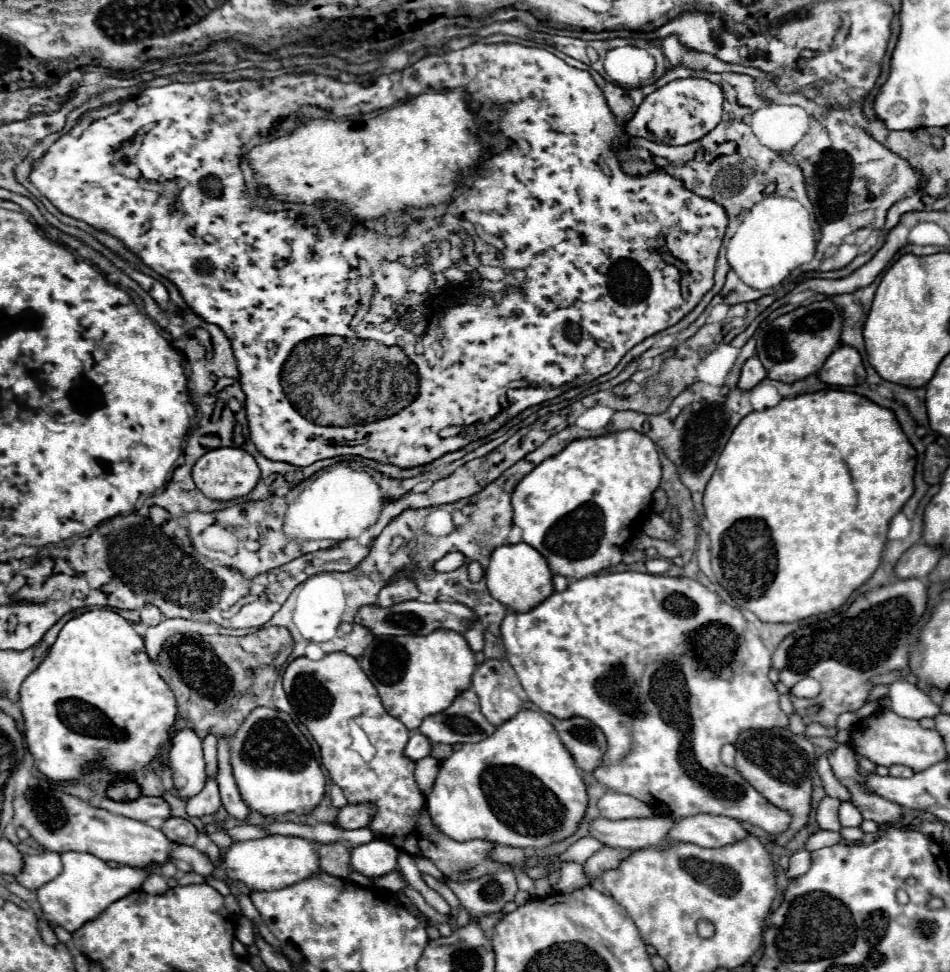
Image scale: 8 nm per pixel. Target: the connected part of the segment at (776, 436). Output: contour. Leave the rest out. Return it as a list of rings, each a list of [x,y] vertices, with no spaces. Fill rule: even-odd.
[[[824,389],[818,393],[798,395],[794,399],[782,399],[776,407],[754,411],[732,431],[728,445],[724,447],[716,473],[706,485],[704,491],[704,513],[706,513],[706,531],[710,537],[710,553],[712,553],[712,571],[718,583],[728,591],[728,595],[738,603],[738,607],[746,607],[752,611],[762,623],[794,623],[808,619],[812,615],[836,611],[850,595],[862,587],[878,569],[882,549],[888,535],[888,525],[892,517],[902,511],[904,503],[914,493],[914,467],[916,467],[916,451],[902,433],[892,411],[872,403],[866,397],[856,393],[840,391],[840,389]]]

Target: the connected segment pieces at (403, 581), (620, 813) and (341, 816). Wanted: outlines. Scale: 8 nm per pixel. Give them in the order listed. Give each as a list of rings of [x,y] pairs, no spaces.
[[[408,571],[400,573],[396,581],[392,581],[390,585],[386,585],[380,595],[378,595],[378,605],[380,607],[392,607],[396,603],[402,603],[402,601],[412,601],[412,599],[418,599],[418,589],[410,577]]]
[[[606,791],[600,801],[598,801],[600,815],[612,821],[620,819],[636,819],[636,817],[652,817],[654,809],[646,805],[644,801],[632,797],[632,795],[622,795],[616,791]]]
[[[346,805],[336,815],[336,825],[342,829],[360,829],[368,825],[372,813],[374,813],[372,805]]]

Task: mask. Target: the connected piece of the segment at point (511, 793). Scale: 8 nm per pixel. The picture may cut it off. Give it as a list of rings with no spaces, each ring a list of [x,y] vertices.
[[[522,709],[512,721],[496,729],[488,741],[464,743],[446,761],[428,795],[428,813],[434,825],[454,841],[486,839],[496,845],[542,849],[572,837],[582,823],[588,809],[588,793],[582,773],[578,771],[572,755],[560,741],[552,723],[538,711]]]

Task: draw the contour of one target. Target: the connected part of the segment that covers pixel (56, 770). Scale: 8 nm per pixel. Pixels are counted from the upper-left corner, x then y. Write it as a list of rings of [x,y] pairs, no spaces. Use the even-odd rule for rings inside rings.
[[[102,609],[86,611],[86,613],[70,619],[62,627],[62,631],[58,633],[58,639],[52,645],[52,649],[48,651],[46,659],[38,665],[36,671],[32,671],[24,679],[24,683],[20,687],[20,709],[22,709],[22,715],[24,715],[24,741],[26,741],[26,747],[28,747],[30,755],[34,757],[36,769],[44,777],[48,777],[50,781],[78,781],[78,779],[82,779],[82,775],[86,771],[96,771],[96,769],[102,769],[102,771],[108,771],[108,773],[114,773],[114,775],[120,775],[120,773],[134,775],[138,769],[144,769],[148,763],[152,763],[158,757],[158,753],[162,751],[162,747],[170,741],[170,737],[174,733],[176,713],[178,713],[176,697],[174,697],[172,689],[168,687],[168,683],[158,675],[156,663],[148,657],[146,647],[144,647],[144,639],[134,631],[130,621],[122,619],[114,611],[102,611]]]

